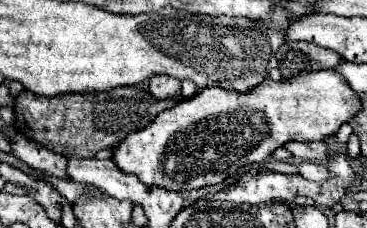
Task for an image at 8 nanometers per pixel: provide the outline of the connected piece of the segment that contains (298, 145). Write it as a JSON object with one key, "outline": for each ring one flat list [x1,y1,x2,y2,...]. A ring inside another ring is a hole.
{"outline":[[287,142,285,146,297,160,323,162,329,158,329,146,325,142]]}

